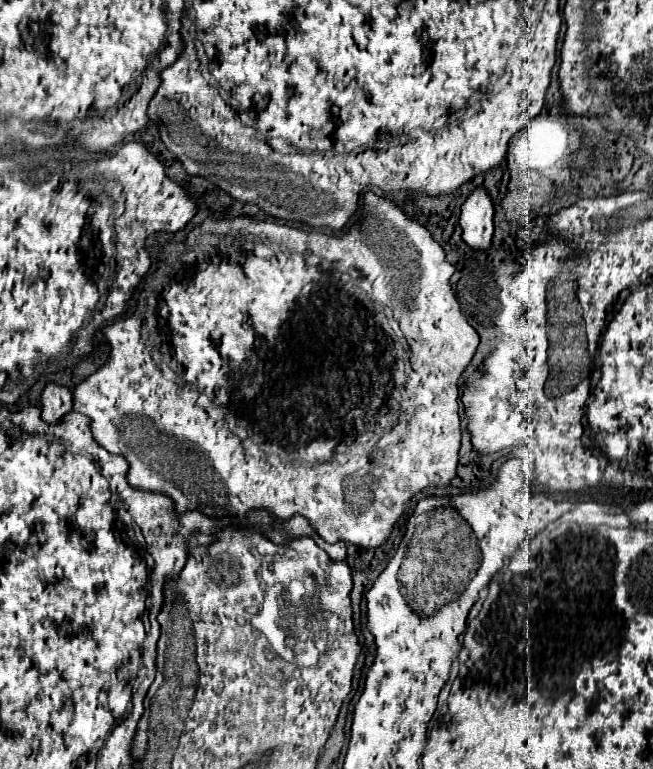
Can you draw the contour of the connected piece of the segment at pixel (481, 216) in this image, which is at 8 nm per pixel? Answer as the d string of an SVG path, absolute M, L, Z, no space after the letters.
M478 188L472 192L472 196L464 202L462 214L460 214L460 226L462 226L462 240L478 252L486 252L492 244L492 216L494 206L490 202L490 196L484 188Z

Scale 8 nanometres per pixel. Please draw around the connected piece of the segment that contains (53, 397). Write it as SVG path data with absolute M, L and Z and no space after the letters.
M48 384L42 392L42 420L48 424L60 424L66 414L72 412L74 396L70 388Z

